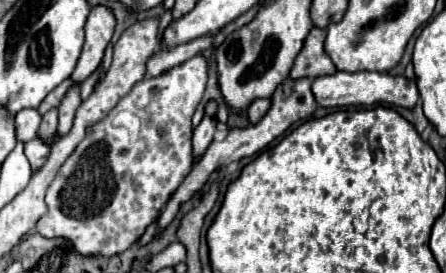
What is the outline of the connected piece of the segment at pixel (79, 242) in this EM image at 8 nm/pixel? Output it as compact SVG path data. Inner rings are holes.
M201 54L183 62L181 66L171 68L163 76L139 82L135 90L127 94L127 98L119 100L119 104L111 110L111 114L107 114L107 118L103 118L103 122L87 130L87 136L77 146L75 154L61 166L59 174L47 188L45 202L49 210L37 222L35 230L45 238L53 236L69 238L83 256L91 254L115 256L127 250L133 242L137 242L145 232L145 228L157 218L159 210L167 204L169 194L175 192L177 186L183 182L183 178L191 172L193 164L191 118L205 94L205 86L207 86L207 62ZM119 112L131 112L131 130L123 126L113 126L113 120Z

